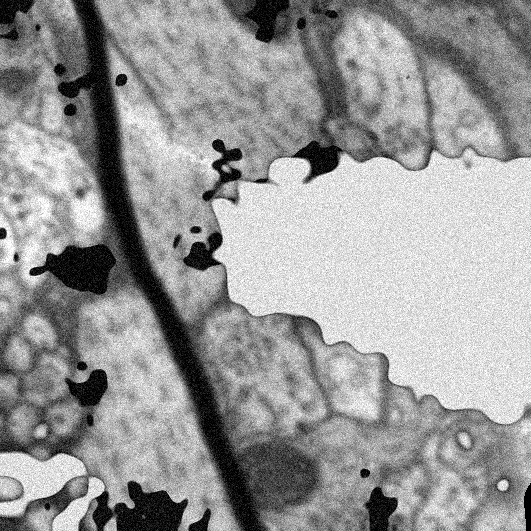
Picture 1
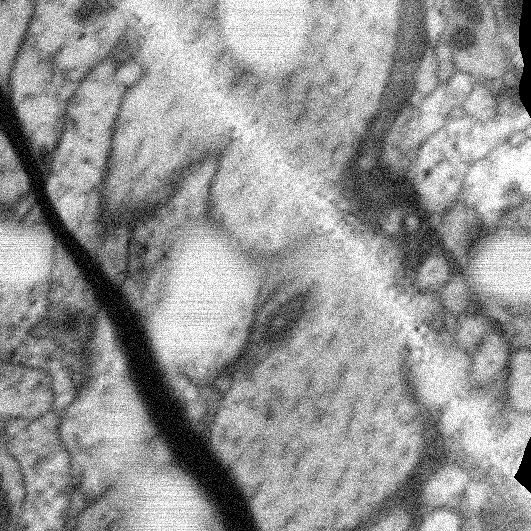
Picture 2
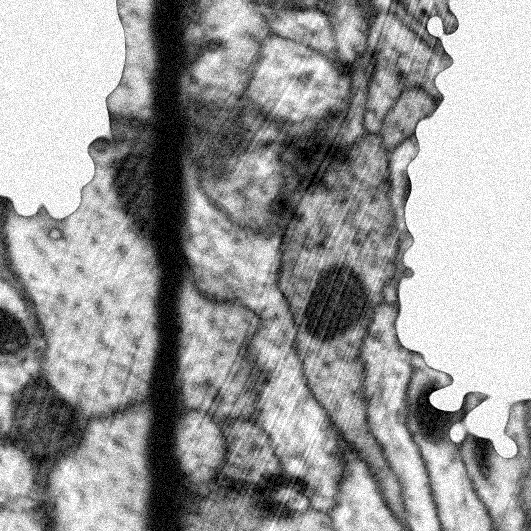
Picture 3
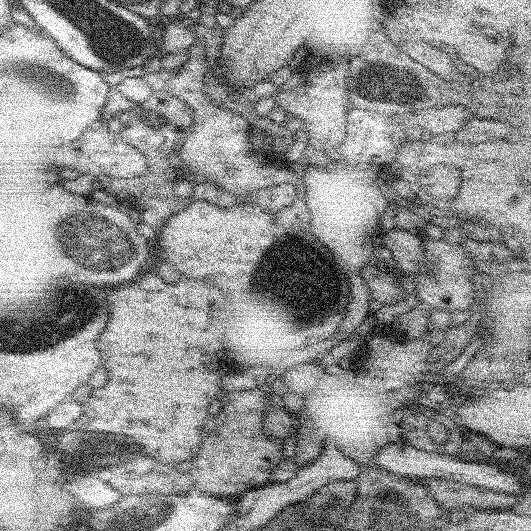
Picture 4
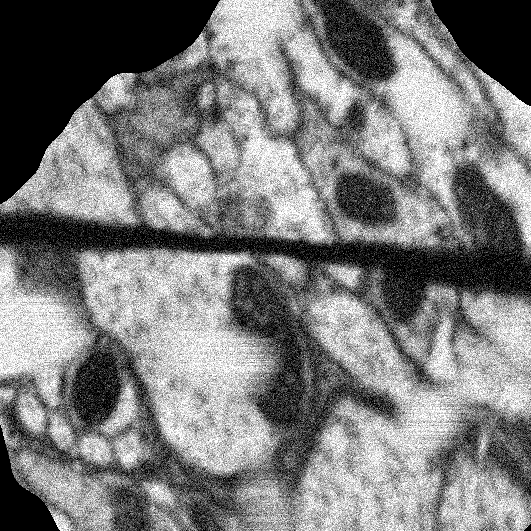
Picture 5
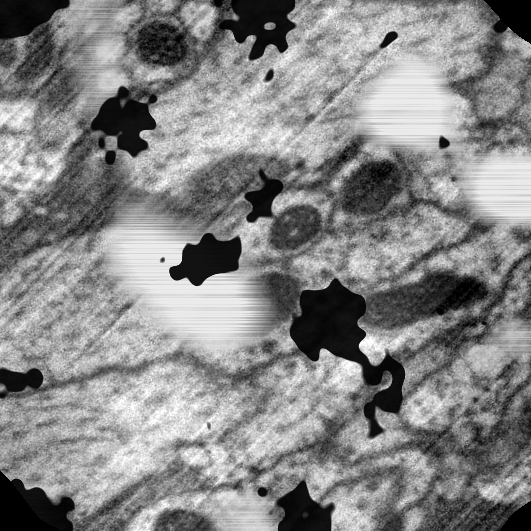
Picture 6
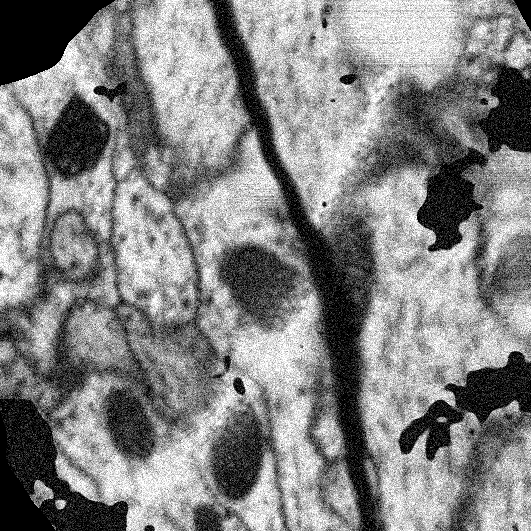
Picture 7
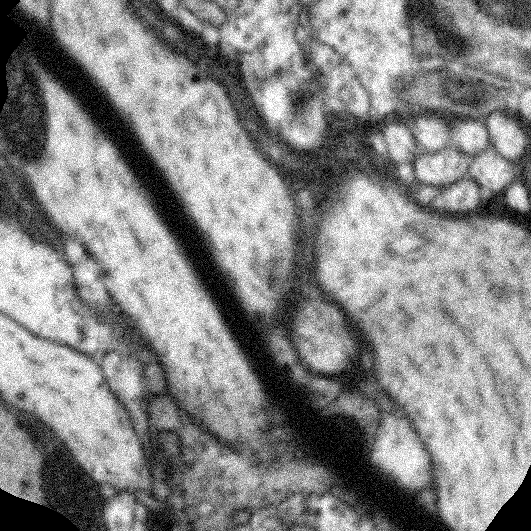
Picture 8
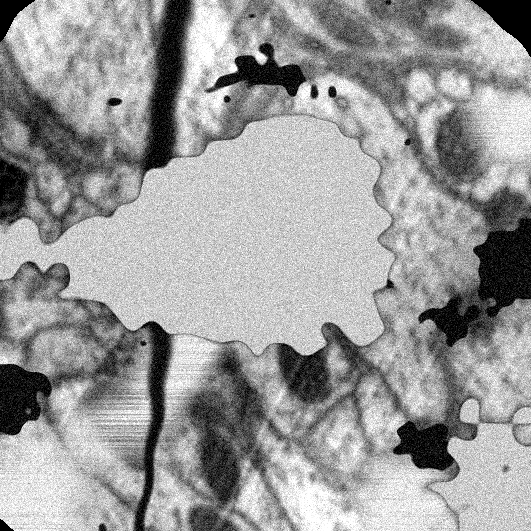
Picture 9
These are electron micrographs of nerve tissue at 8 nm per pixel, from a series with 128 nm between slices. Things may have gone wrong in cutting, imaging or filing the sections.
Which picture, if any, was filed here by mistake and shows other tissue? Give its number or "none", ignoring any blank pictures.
4

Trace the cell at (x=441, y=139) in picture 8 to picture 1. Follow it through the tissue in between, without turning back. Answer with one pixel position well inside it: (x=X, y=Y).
(x=17, y=357)

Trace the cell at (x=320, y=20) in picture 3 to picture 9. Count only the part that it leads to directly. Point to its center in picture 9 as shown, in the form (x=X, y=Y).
(x=53, y=180)

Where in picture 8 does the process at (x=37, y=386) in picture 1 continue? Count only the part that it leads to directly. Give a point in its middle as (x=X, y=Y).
(x=443, y=168)

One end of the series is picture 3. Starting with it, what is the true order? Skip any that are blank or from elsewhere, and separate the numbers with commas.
3, 5, 9, 7, 6, 2, 1, 8

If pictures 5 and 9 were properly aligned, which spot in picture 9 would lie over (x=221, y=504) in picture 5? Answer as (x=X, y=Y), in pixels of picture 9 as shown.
(x=312, y=35)

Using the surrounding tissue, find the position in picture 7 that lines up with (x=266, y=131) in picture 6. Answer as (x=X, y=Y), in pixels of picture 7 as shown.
(x=380, y=350)

